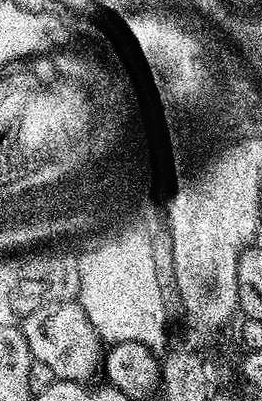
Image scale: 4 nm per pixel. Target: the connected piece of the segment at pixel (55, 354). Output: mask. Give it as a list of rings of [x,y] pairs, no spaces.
[[[64,300],[38,308],[29,314],[21,324],[25,338],[29,342],[29,350],[34,359],[45,362],[49,370],[59,380],[87,382],[87,379],[101,368],[105,356],[105,348],[101,343],[93,322],[85,314],[85,310],[75,300]]]

